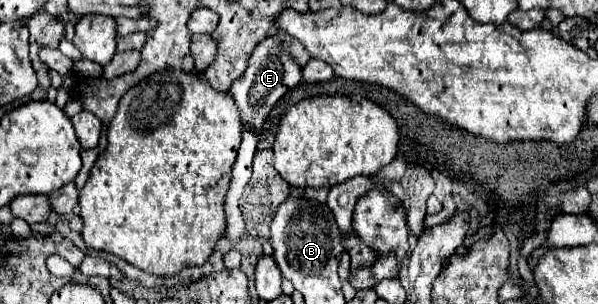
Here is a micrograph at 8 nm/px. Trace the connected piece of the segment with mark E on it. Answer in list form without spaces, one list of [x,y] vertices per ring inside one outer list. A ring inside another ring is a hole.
[[[265,39],[263,43],[257,45],[257,49],[253,51],[253,55],[249,59],[249,67],[245,69],[241,79],[237,79],[237,83],[233,83],[233,87],[229,87],[227,95],[233,97],[233,101],[239,109],[241,123],[245,127],[249,127],[255,135],[259,135],[263,131],[269,111],[277,105],[277,101],[289,89],[297,87],[299,81],[301,81],[301,67],[285,51],[281,51],[281,45],[277,43],[277,39]]]

